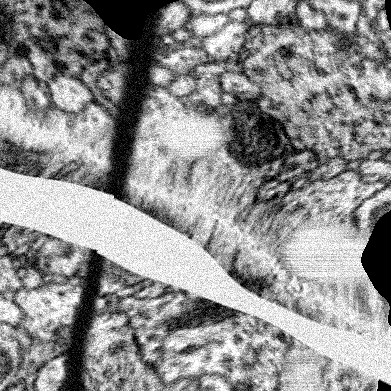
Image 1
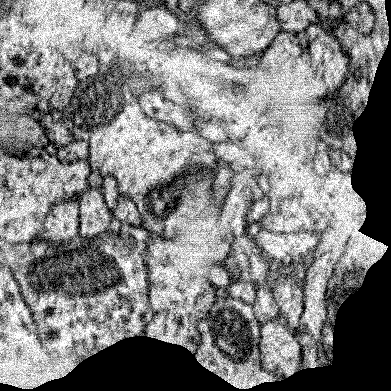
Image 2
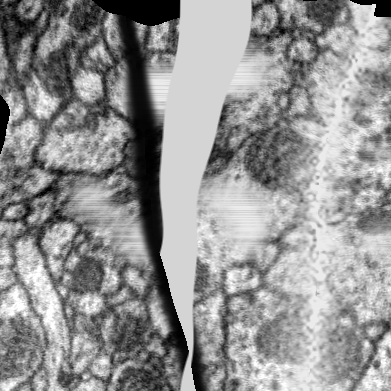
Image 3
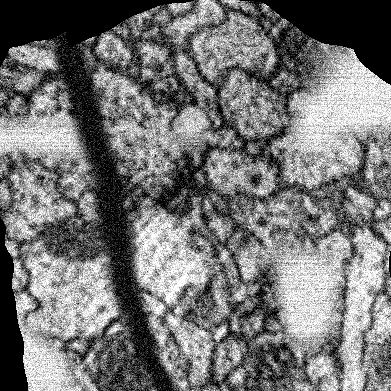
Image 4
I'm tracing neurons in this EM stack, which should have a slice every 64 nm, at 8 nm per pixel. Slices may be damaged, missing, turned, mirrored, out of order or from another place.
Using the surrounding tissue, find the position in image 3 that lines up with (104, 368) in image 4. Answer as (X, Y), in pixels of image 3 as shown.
(355, 357)

